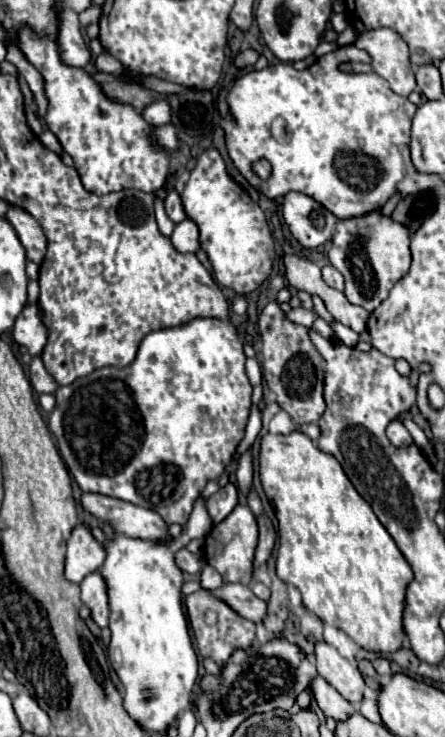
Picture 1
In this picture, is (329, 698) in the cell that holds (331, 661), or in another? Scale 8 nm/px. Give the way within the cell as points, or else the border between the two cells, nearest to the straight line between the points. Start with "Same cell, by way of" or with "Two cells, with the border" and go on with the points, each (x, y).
Two cells, with the border (317, 676), (325, 679), (327, 684), (336, 689), (344, 699), (358, 707)

